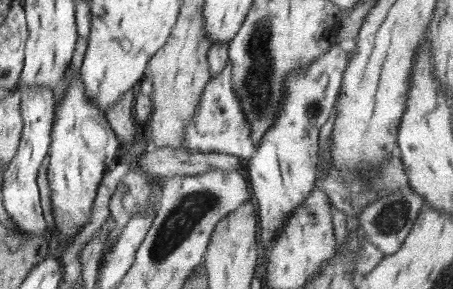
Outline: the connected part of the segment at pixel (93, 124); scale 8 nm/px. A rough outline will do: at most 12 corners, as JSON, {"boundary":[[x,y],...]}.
{"boundary":[[72,75],[51,129],[58,244],[89,223],[121,145]]}

